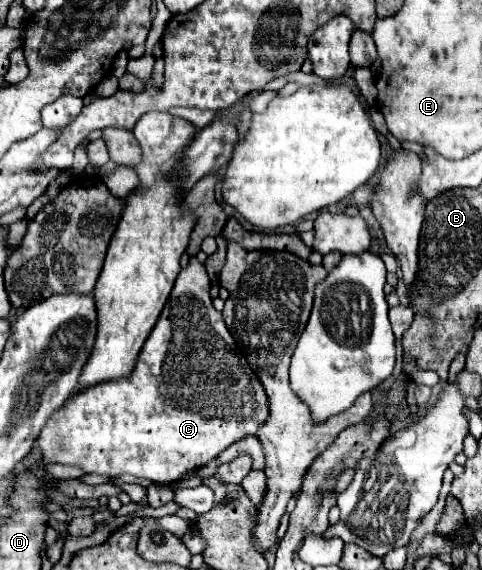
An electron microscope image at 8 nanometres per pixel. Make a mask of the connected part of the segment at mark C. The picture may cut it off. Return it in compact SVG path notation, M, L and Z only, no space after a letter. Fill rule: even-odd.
M192 257L188 267L180 271L170 299L166 301L160 319L148 335L138 359L150 365L154 377L136 363L128 377L86 387L80 393L72 395L56 413L52 413L52 417L40 431L40 437L36 439L36 445L42 451L46 463L72 465L80 467L84 473L110 477L128 473L134 477L150 479L156 485L172 485L184 479L188 473L216 459L218 453L232 443L248 435L256 437L258 427L262 427L270 415L268 395L262 387L262 381L248 365L244 353L236 351L234 337L224 325L222 313L212 307L210 279L204 265L198 263L196 257Z

